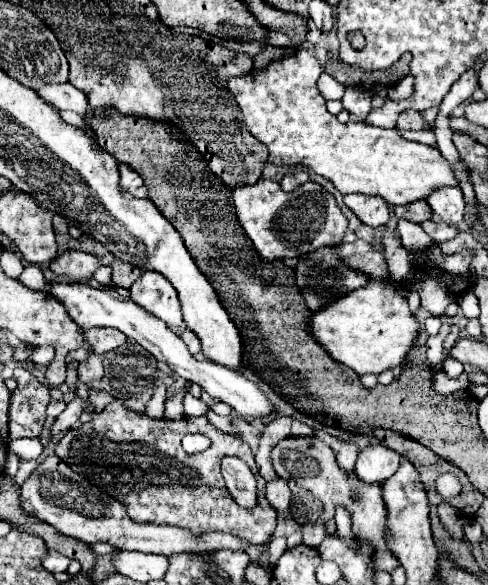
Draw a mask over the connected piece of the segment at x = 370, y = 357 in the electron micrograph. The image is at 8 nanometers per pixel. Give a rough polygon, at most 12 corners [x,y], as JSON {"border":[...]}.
{"border":[[400,284],[314,312],[310,332],[358,376],[406,366],[420,322]]}

